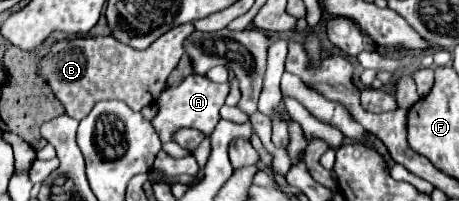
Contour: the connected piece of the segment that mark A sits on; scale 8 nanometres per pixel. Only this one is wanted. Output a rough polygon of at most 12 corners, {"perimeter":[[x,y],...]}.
{"perimeter":[[192,73],[158,97],[150,121],[162,143],[176,127],[206,137],[220,121],[228,83]]}

